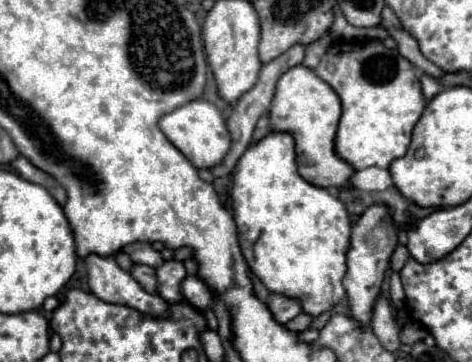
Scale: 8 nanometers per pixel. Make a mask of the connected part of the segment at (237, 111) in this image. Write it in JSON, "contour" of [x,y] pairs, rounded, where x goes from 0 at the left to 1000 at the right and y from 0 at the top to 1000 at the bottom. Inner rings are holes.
{"contour":[[[627,122],[627,127],[610,133],[602,149],[593,149],[589,160],[581,160],[576,171],[568,171],[568,177],[559,177],[559,182],[555,182],[555,199],[551,199],[551,215],[547,215],[542,238],[538,238],[530,254],[521,254],[521,260],[517,260],[517,265],[504,276],[504,287],[496,293],[492,320],[483,326],[483,359],[487,359],[492,403],[487,403],[487,414],[483,414],[483,425],[479,425],[475,448],[470,448],[470,453],[462,453],[462,459],[453,459],[453,464],[445,470],[453,486],[479,486],[479,481],[487,481],[487,475],[496,470],[500,448],[508,442],[508,431],[517,425],[517,414],[530,403],[534,365],[538,365],[538,348],[542,348],[547,326],[551,326],[551,320],[555,320],[555,315],[559,315],[559,309],[572,298],[576,260],[581,260],[581,243],[585,243],[589,215],[593,215],[593,210],[597,210],[606,193],[614,193],[619,182],[640,177],[640,160],[644,160],[644,122]]]}

